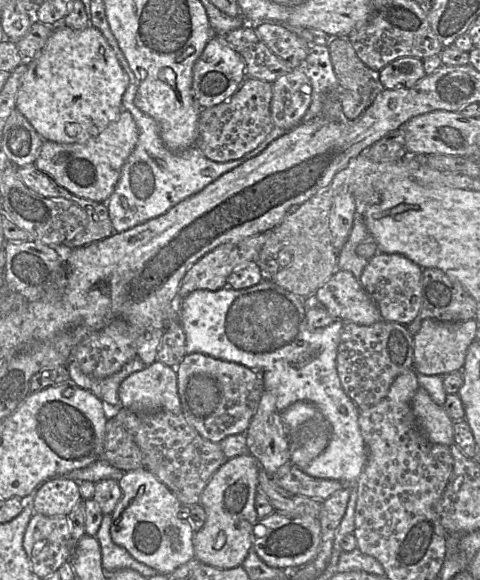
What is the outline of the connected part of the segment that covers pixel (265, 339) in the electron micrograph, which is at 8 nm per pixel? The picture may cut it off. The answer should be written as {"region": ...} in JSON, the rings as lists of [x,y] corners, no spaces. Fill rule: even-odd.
{"region":[[[268,277],[241,290],[224,287],[218,291],[193,291],[182,299],[180,308],[180,323],[186,335],[186,355],[202,353],[255,370],[262,377],[265,391],[276,397],[280,412],[298,401],[314,405],[330,425],[330,439],[325,450],[303,471],[314,478],[334,479],[346,484],[345,487],[354,486],[367,463],[368,451],[358,424],[359,409],[342,389],[337,374],[337,349],[345,322],[334,319],[324,328],[310,329],[306,321],[304,299],[278,286]]]}

